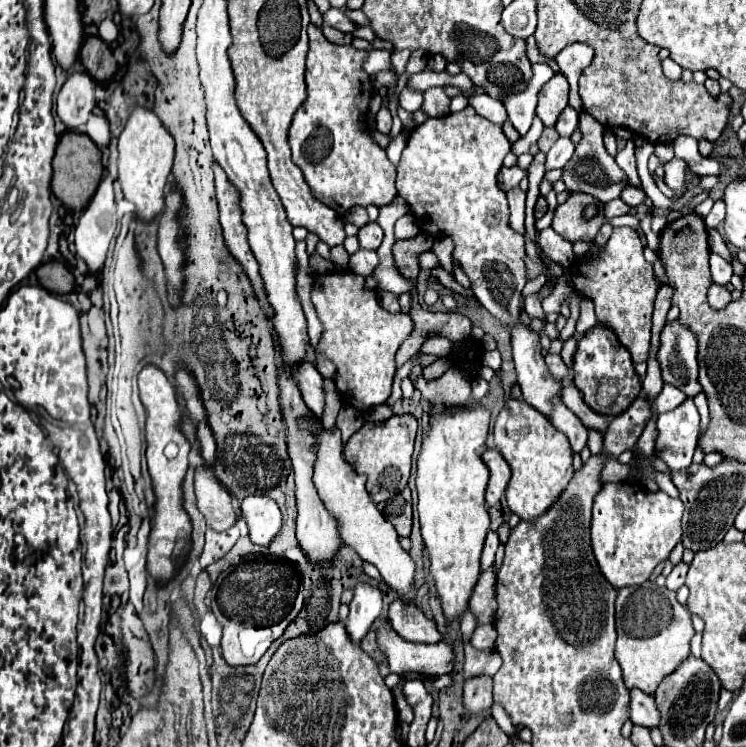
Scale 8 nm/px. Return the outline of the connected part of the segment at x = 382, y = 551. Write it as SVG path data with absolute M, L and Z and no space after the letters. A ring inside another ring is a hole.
M314 418L314 426L318 426L318 460L314 466L314 484L322 500L326 502L326 508L338 518L340 522L340 534L344 544L354 548L362 560L374 564L382 580L392 588L398 598L404 604L412 604L416 594L414 594L414 560L410 554L400 546L398 534L394 526L378 512L376 504L368 496L364 484L366 478L362 478L358 472L352 470L352 466L342 458L342 438L340 430L334 428L332 432L326 432L320 424L320 420Z

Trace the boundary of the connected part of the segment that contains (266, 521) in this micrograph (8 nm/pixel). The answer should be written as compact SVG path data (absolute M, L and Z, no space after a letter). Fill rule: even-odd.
M248 496L242 502L242 514L250 528L250 540L268 546L282 528L282 512L268 496Z

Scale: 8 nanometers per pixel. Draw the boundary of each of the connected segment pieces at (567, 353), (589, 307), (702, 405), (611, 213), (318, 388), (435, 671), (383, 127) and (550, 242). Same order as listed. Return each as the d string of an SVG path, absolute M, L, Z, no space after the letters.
M570 338L568 342L564 342L564 348L562 348L562 360L564 360L564 364L568 366L568 370L570 370L570 366L572 366L572 360L574 360L574 352L576 352L576 340L574 338Z
M583 298L580 303L580 315L575 328L576 334L583 335L596 324L597 318L593 302L587 298Z
M704 392L698 394L698 396L694 398L694 402L696 402L696 406L698 406L698 410L700 410L700 418L702 418L702 428L700 428L702 432L700 432L700 434L704 434L706 428L708 428L708 424L710 424L710 414L708 414L708 404L706 404Z
M620 198L610 200L610 202L604 204L604 214L606 214L608 220L614 218L614 216L624 216L624 214L628 214L628 212L630 212L630 206L628 206L626 202L622 202Z
M314 364L302 366L302 374L298 374L298 386L302 386L302 396L306 398L306 406L310 406L310 410L316 418L322 418L322 412L324 412L324 380L318 374L318 370L314 368Z
M388 622L378 626L378 646L388 656L390 670L400 676L402 672L442 676L454 670L454 650L448 642L414 644L402 640Z
M380 108L378 116L376 116L376 130L390 136L390 128L392 128L392 116L390 116L388 108Z
M546 228L546 230L540 232L538 246L542 248L542 252L544 252L550 260L562 264L564 268L568 268L568 266L572 264L572 260L574 260L572 244L570 244L566 238L558 236L552 228Z

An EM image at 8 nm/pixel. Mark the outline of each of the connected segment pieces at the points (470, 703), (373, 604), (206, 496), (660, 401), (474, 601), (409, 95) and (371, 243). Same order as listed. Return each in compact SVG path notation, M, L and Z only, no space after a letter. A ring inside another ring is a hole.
M474 676L464 684L464 706L474 714L488 710L492 706L492 678Z
M358 584L354 588L354 600L350 604L350 614L344 620L346 634L354 644L360 644L368 634L370 626L382 612L382 592L370 584Z
M198 466L194 488L198 508L216 532L224 532L230 526L234 526L240 510L232 504L234 498L224 484L220 484L212 474L208 474L204 468Z
M664 384L662 392L656 396L654 404L656 404L656 410L662 414L662 412L670 412L670 410L678 408L684 400L686 400L686 394L682 394L676 386L666 386Z
M492 568L478 578L478 584L472 590L472 596L468 600L468 608L476 614L478 624L492 624L494 622L494 610L496 610L494 586L496 586L496 574Z
M408 86L402 88L398 98L400 98L400 106L404 110L408 110L408 112L416 112L416 110L422 108L422 92L416 92L416 90L408 88Z
M370 222L366 224L364 228L360 228L358 232L358 240L360 240L360 246L362 248L368 248L368 250L378 250L378 246L382 244L382 238L384 238L384 232L378 224Z

